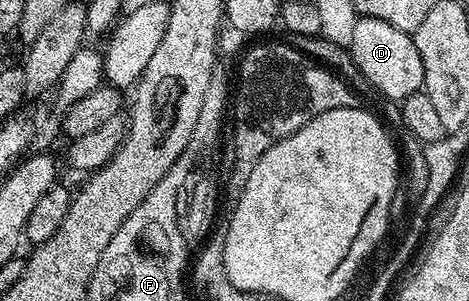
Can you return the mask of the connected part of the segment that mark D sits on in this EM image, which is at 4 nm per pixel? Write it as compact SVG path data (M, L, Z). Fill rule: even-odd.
M363 16L354 21L347 47L355 66L359 66L373 89L384 99L407 99L411 94L422 91L425 83L423 58L419 58L419 50L415 50L412 35L395 30L391 22L383 22L379 18Z

